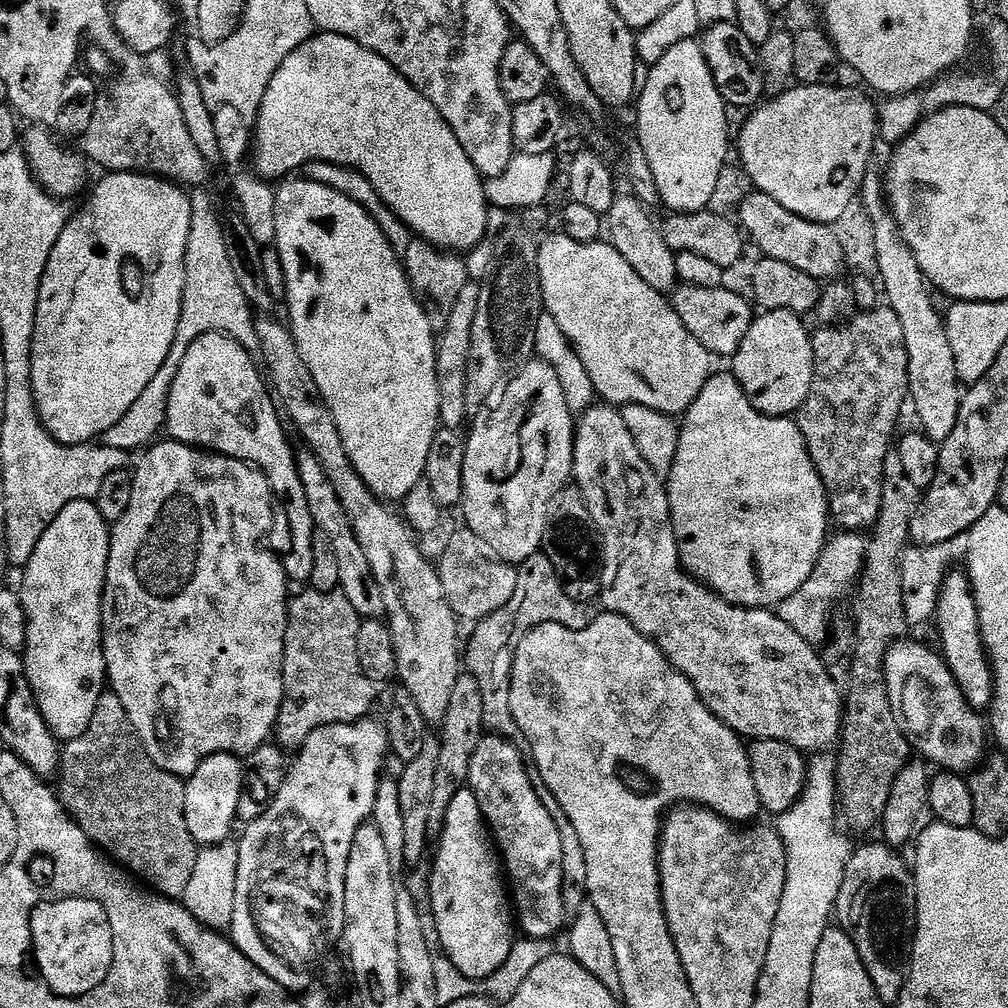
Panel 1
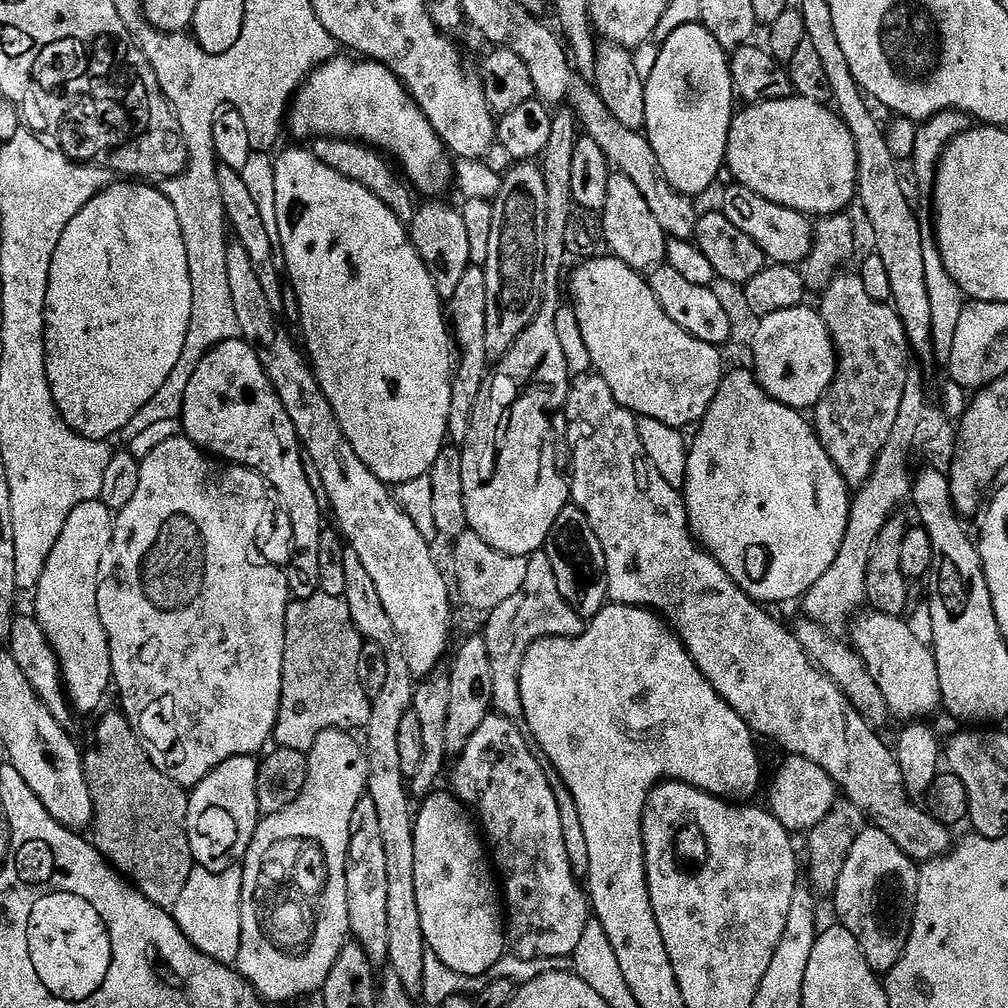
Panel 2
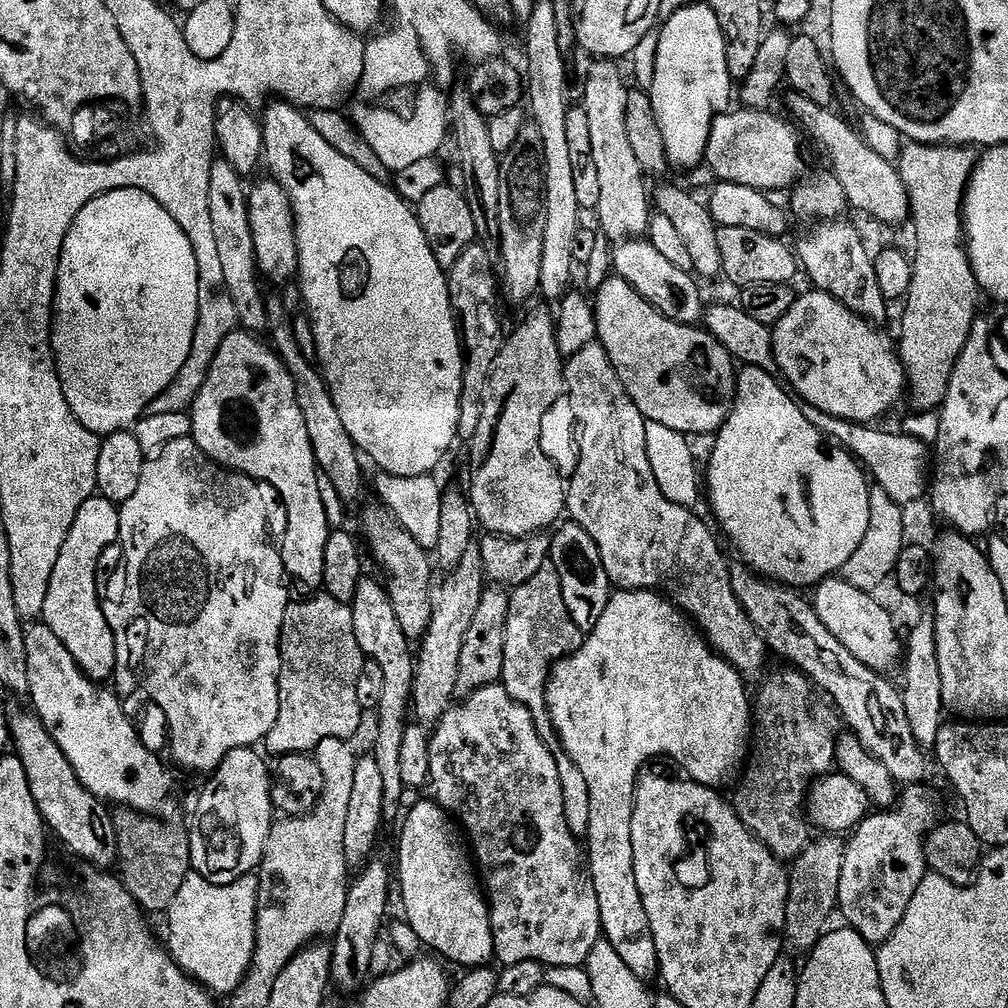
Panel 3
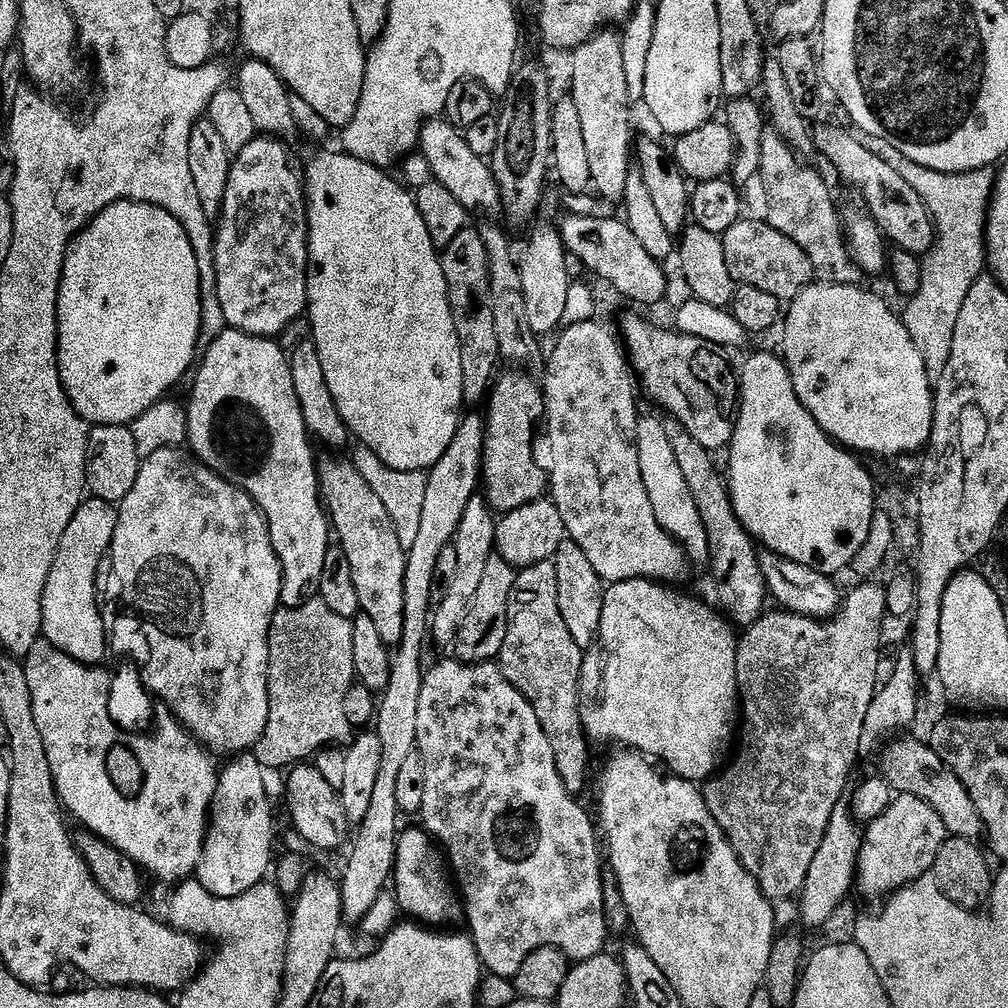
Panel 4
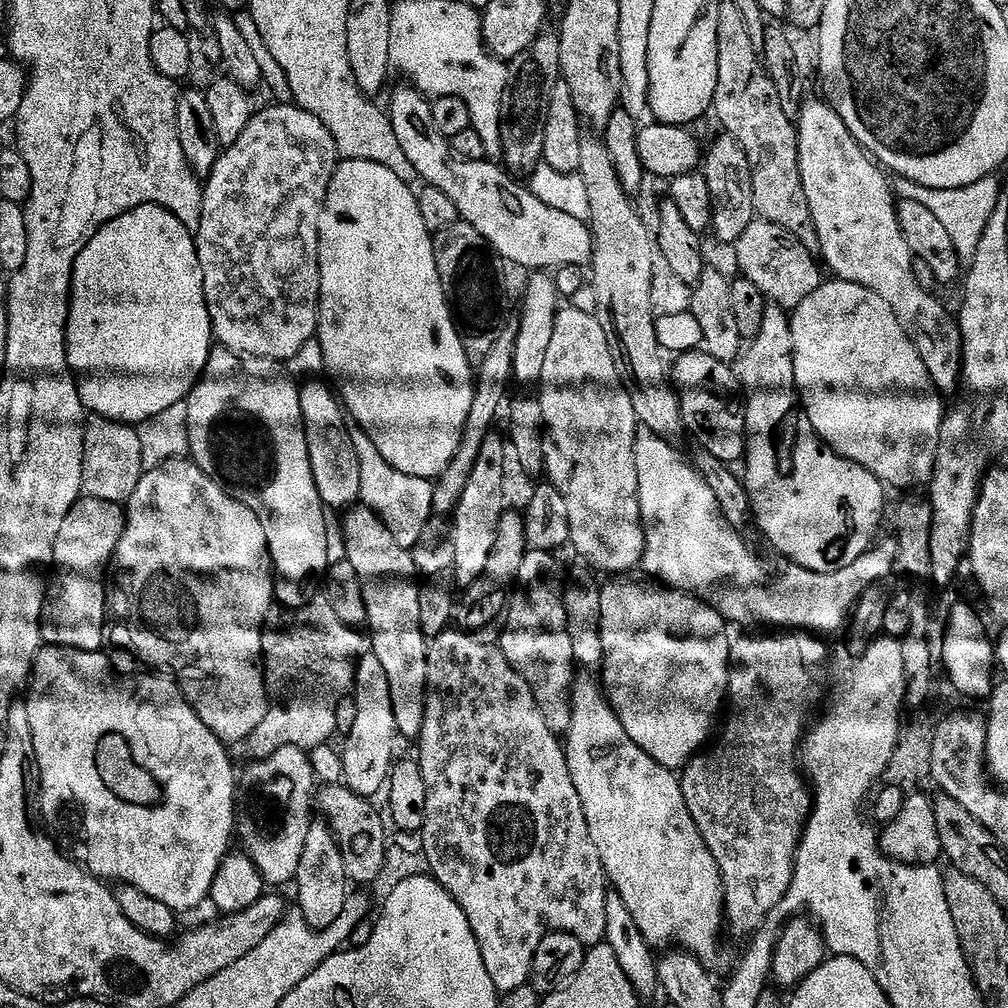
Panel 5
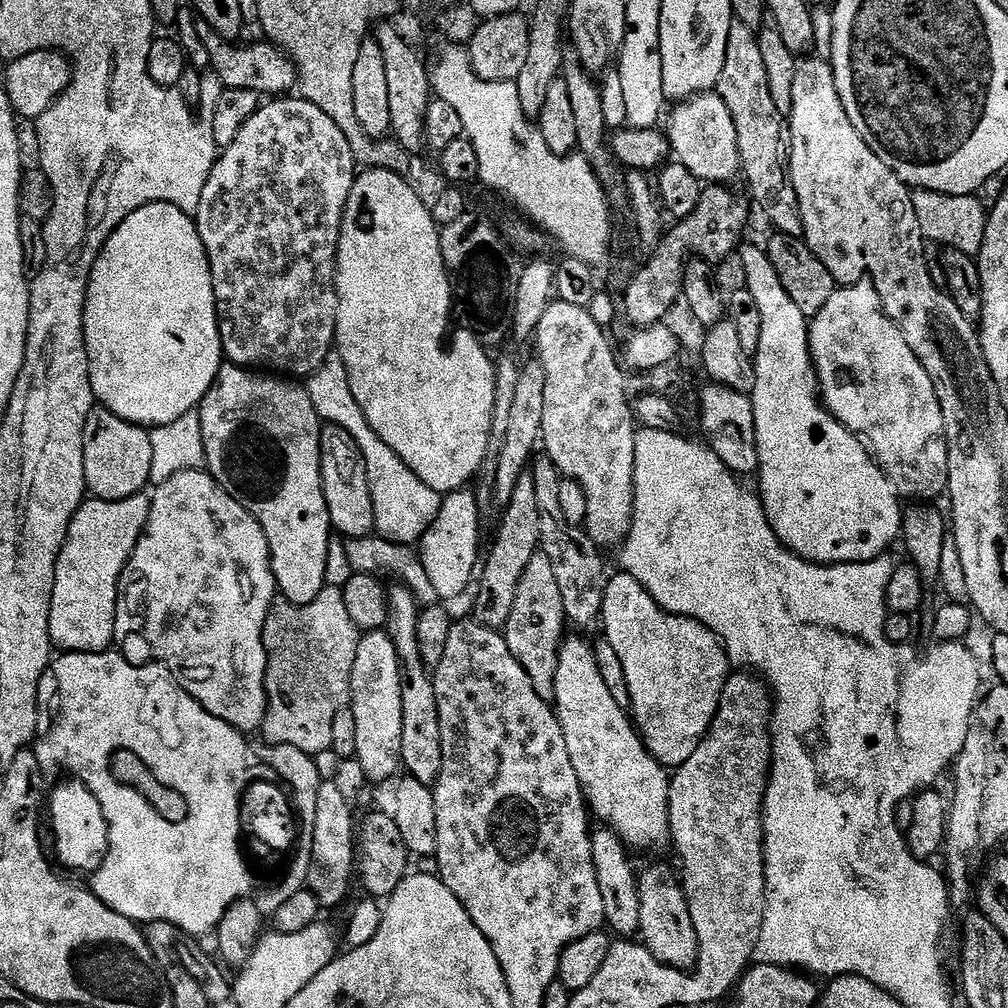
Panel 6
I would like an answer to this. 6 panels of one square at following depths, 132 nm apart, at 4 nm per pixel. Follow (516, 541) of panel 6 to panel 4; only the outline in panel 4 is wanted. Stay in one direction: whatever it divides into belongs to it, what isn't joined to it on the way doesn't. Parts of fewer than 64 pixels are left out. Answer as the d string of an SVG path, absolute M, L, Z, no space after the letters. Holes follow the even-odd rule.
M493 554L490 562L486 562L478 586L478 594L474 594L474 606L470 606L454 641L455 659L462 661L463 664L486 664L499 657L502 646L506 642L508 603L510 594L514 590L516 573L517 569L507 564L498 554Z

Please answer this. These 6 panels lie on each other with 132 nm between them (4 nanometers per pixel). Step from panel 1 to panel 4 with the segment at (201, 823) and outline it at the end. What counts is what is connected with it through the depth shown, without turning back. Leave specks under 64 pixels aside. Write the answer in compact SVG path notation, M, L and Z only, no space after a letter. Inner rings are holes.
M240 754L228 765L223 765L216 782L216 796L208 821L208 834L204 838L204 855L198 869L200 885L215 896L237 896L247 888L261 883L273 867L272 864L272 804L268 801L268 784L264 781L266 770L255 754Z

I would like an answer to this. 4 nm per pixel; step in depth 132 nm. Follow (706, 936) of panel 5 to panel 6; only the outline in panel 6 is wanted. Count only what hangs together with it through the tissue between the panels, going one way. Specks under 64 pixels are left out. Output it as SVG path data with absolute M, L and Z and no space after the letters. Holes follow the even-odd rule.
M565 635L560 650L556 655L554 670L554 711L562 726L562 738L566 738L566 750L578 774L580 790L584 794L591 815L601 820L616 833L621 843L632 848L656 848L659 844L667 845L668 835L668 786L669 773L664 765L658 763L641 740L633 721L620 703L606 690L602 679L602 670L598 670L596 653L591 643L587 644L580 636Z

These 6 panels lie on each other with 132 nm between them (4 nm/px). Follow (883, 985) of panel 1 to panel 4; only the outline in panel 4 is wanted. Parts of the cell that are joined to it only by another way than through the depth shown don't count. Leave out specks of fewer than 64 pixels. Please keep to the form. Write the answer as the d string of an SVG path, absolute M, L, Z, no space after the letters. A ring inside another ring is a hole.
M897 795L889 808L863 829L860 855L856 859L854 888L868 900L887 898L905 884L913 884L931 873L938 850L949 839L942 818L922 798Z

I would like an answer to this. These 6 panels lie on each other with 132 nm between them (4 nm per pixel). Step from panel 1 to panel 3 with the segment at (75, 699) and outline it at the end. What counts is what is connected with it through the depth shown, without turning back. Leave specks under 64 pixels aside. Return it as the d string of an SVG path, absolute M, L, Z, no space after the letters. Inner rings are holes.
M94 494L78 510L74 518L74 526L70 526L70 534L66 534L66 542L62 542L62 554L58 554L58 562L54 562L54 570L50 574L50 586L46 590L46 602L42 613L43 623L58 634L58 642L70 650L74 662L84 671L85 676L93 682L108 682L113 679L116 670L116 636L104 617L102 600L96 597L96 567L100 564L100 555L108 547L115 545L120 538L120 510L111 504L105 496Z

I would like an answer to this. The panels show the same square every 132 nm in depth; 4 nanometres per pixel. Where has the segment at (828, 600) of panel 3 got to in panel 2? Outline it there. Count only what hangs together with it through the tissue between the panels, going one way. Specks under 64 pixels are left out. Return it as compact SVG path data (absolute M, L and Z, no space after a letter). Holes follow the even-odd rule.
M875 610L869 613L851 625L851 647L864 660L866 670L870 670L870 678L878 682L878 690L882 690L882 698L886 698L886 706L893 717L896 715L900 722L928 718L942 704L935 654L921 637L914 634L907 619L887 616Z

